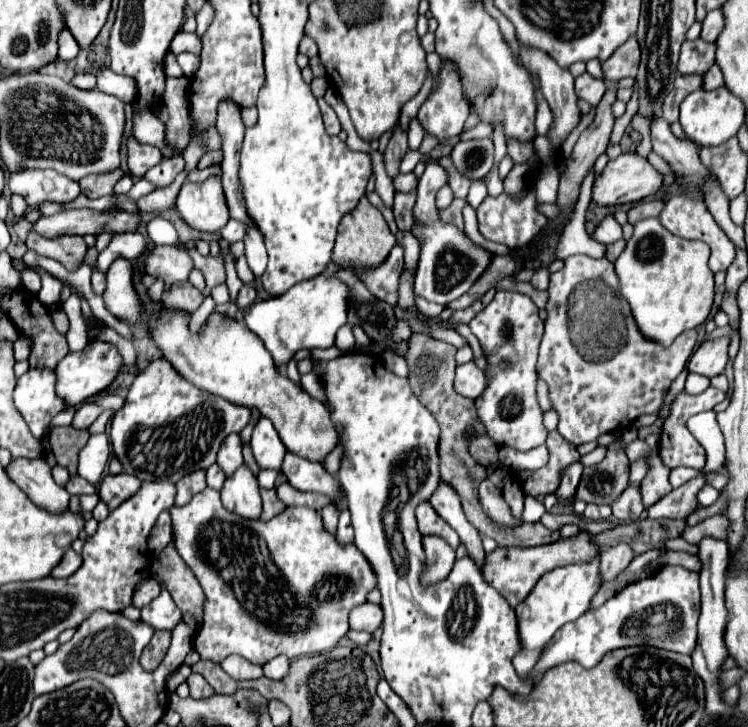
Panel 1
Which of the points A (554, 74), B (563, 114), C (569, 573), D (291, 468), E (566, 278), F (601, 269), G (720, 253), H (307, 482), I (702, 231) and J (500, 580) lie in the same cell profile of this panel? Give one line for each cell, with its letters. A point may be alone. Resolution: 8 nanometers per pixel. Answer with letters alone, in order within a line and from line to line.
A B
C
D H
E F
G I
J

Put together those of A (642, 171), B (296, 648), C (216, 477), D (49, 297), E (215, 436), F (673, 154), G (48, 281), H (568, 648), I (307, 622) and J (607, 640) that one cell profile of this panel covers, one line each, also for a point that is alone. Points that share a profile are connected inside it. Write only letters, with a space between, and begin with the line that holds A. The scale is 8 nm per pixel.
A
B I
C
D G
E
F
H J

